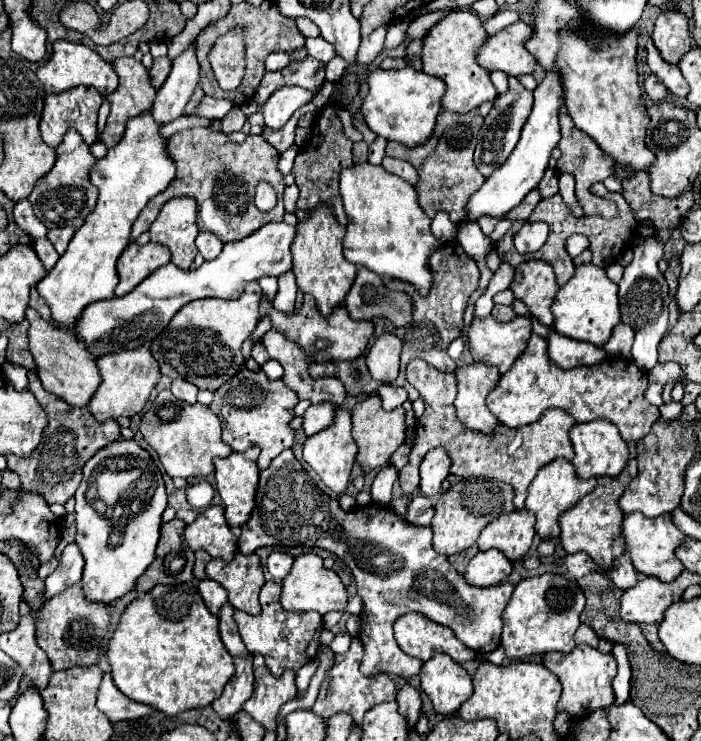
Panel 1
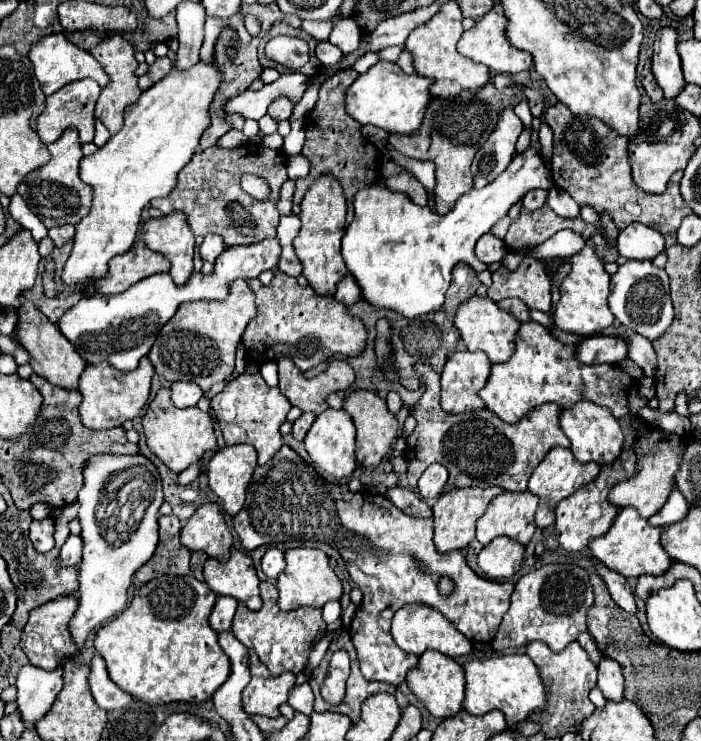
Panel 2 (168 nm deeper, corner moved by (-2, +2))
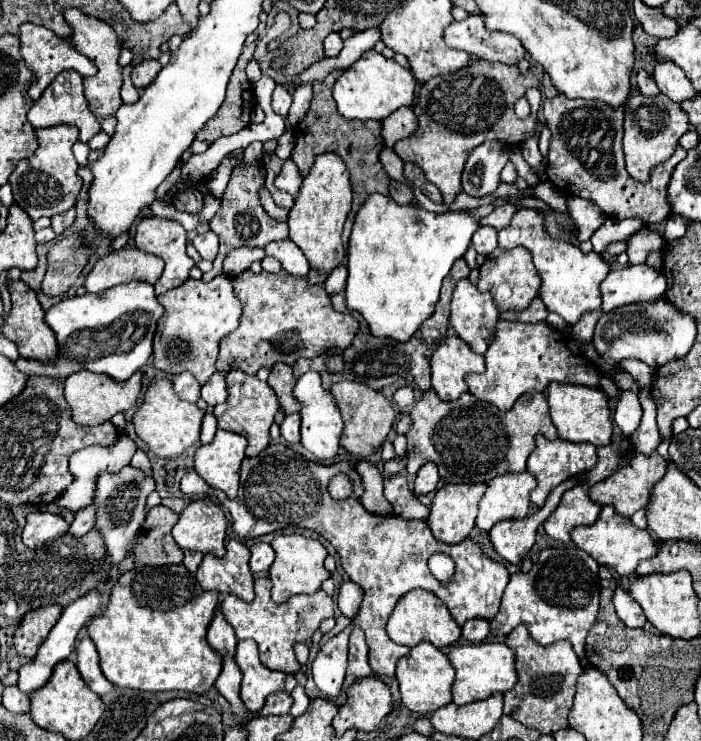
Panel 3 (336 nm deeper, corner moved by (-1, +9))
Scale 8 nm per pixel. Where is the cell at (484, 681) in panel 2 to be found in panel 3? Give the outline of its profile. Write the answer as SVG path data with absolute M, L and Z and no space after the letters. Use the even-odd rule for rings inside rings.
M481 641L481 643L467 643L457 645L447 653L453 669L455 669L455 683L451 689L455 705L467 705L479 699L487 699L491 693L509 691L515 685L517 671L515 671L515 653L505 643L495 641Z

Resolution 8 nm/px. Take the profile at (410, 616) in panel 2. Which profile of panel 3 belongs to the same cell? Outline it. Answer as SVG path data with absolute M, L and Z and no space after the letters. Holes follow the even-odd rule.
M413 589L413 591L405 593L399 599L399 603L395 605L395 609L389 617L389 623L387 623L387 633L389 633L391 641L405 645L405 647L415 647L421 641L429 641L437 649L443 649L461 637L461 627L455 623L449 609L445 607L445 603L441 599L437 599L435 593L429 593L423 589Z

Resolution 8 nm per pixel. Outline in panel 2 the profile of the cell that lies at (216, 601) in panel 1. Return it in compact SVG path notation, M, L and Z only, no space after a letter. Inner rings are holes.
M218 596L216 598L216 604L210 612L210 626L216 630L216 632L224 632L224 630L230 630L232 626L232 618L234 618L234 612L236 612L236 600L234 598L228 598L228 596Z

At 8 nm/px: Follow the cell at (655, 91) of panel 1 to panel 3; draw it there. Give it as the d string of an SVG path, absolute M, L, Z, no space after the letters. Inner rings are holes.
M643 69L637 73L637 87L639 87L639 91L641 91L643 95L649 95L649 97L659 95L659 89L657 89L651 73L647 73L647 71L643 71Z

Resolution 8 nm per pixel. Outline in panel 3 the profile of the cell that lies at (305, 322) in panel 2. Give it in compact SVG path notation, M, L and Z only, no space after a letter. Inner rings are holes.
M247 269L231 277L231 285L243 303L243 315L239 327L221 339L219 359L215 363L215 369L221 373L241 369L247 375L255 375L257 369L273 367L277 361L293 365L299 357L311 359L333 347L345 349L359 329L353 315L333 309L323 283L311 285L307 277L295 277L287 271L253 273Z

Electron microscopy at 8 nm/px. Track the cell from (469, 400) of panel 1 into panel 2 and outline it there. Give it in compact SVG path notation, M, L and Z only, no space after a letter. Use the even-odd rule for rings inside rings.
M454 352L442 370L442 408L450 414L486 408L478 392L486 386L490 368L482 352Z

